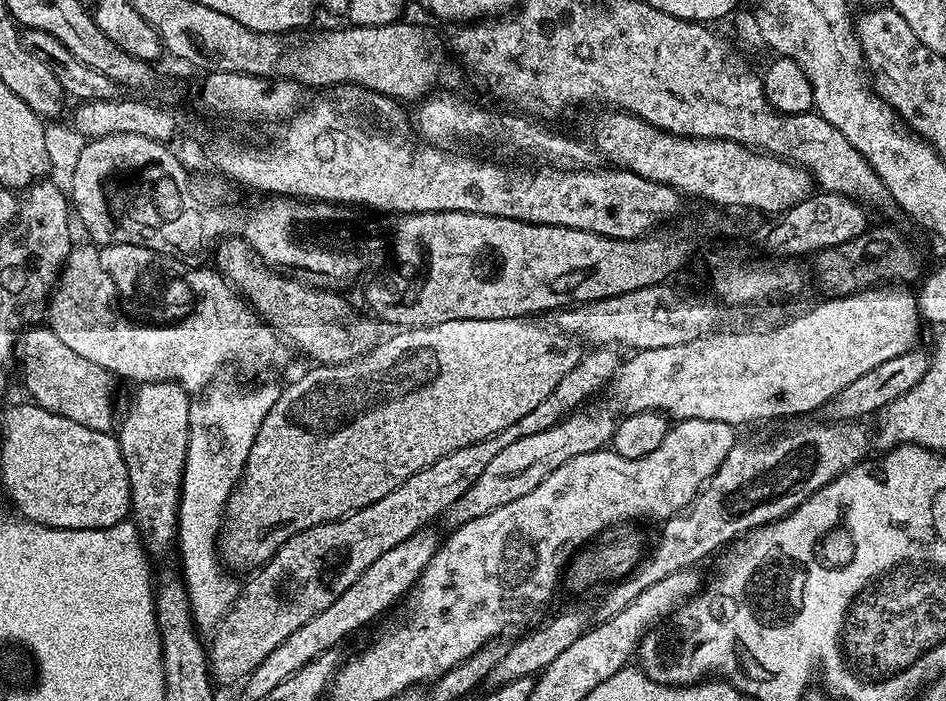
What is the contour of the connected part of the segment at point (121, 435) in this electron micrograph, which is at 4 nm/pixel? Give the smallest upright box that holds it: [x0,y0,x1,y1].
[118,380,190,556]

